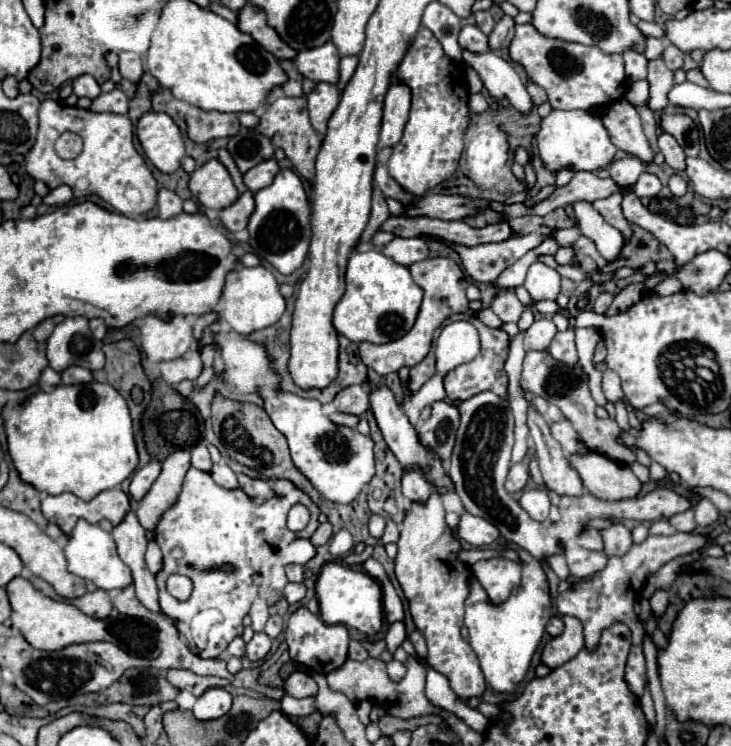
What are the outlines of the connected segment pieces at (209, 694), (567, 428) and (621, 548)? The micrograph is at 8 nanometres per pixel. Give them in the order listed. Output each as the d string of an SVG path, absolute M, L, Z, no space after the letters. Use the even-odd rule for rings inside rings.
M224 688L206 690L194 704L192 712L198 720L214 720L222 718L232 706L232 696Z
M558 420L558 422L550 424L550 432L562 444L562 448L568 456L574 454L574 452L586 452L588 450L584 446L584 442L580 442L578 432L572 428L572 424L568 420Z
M620 522L612 524L612 528L602 530L602 538L604 538L604 552L608 556L626 554L626 550L630 550L630 546L634 544L630 530L624 528L624 524Z

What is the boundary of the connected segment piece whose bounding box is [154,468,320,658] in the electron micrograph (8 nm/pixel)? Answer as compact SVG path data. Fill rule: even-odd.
M190 468L176 504L164 512L158 522L160 526L156 526L154 530L154 540L160 542L160 550L164 554L164 568L156 576L160 614L172 620L180 634L188 638L188 646L194 654L202 658L218 658L232 642L232 638L242 634L242 618L248 614L252 600L258 596L256 578L260 570L262 548L274 540L282 540L282 546L286 546L296 538L310 538L312 532L318 528L318 516L318 506L308 498L308 494L304 494L288 480L276 480L274 496L262 506L254 506L252 500L240 488L226 490L218 486L208 472ZM294 504L304 504L310 510L310 522L302 532L292 532L286 526L288 510ZM226 562L234 564L236 570L218 570L218 566ZM170 574L184 574L192 580L194 590L186 602L180 602L166 592L166 580ZM210 608L222 614L222 622L210 632L206 648L200 650L192 640L190 622L198 612Z

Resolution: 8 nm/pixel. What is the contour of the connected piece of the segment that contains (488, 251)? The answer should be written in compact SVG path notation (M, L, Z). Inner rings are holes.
M528 234L522 238L508 238L504 242L496 242L496 244L480 244L480 246L460 246L442 238L434 238L434 236L422 236L422 238L432 238L432 240L440 240L444 246L452 248L462 264L464 270L476 280L476 282L496 282L496 278L508 268L512 266L516 260L520 260L528 250L536 248L544 236L538 234Z

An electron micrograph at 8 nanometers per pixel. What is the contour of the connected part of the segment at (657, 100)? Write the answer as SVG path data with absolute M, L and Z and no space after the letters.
M662 58L658 60L650 60L648 62L648 84L650 84L650 96L646 106L650 110L664 110L670 102L668 102L668 92L674 86L674 72L666 68L666 64L662 62Z

